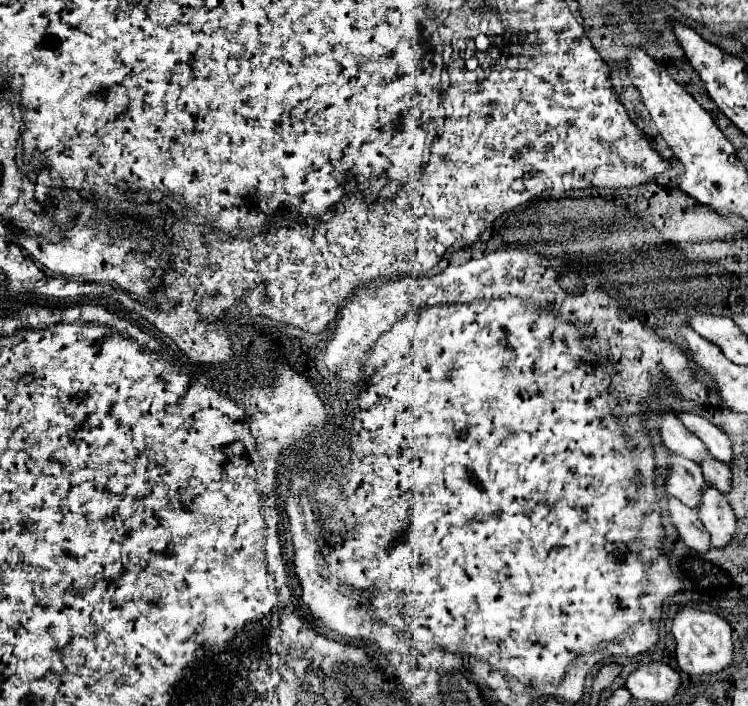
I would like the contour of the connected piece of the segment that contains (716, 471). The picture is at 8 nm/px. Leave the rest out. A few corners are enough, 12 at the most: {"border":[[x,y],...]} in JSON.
{"border":[[712,455],[702,461],[702,473],[708,485],[730,493],[730,467]]}

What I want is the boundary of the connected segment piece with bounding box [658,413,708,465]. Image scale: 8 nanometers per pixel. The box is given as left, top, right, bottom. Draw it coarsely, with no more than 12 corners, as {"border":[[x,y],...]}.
{"border":[[672,413],[658,415],[664,447],[700,465],[704,443]]}

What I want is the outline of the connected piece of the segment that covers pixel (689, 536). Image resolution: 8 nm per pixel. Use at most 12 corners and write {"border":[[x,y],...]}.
{"border":[[676,497],[668,499],[682,541],[706,553],[710,537],[698,513]]}

